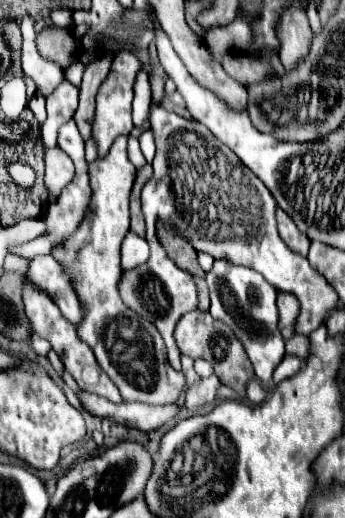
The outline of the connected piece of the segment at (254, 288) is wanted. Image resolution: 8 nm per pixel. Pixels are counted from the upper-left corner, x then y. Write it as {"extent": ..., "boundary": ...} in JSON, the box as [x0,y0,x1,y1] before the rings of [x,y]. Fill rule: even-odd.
{"extent":[206,259,284,385],"boundary":[[[224,259],[214,263],[212,271],[206,275],[206,281],[210,287],[212,317],[226,323],[234,331],[234,335],[240,337],[240,343],[244,345],[244,351],[252,361],[256,377],[264,385],[268,385],[272,381],[272,373],[276,365],[284,357],[284,339],[278,331],[276,289],[268,281],[264,281],[264,277],[258,275],[254,269],[234,267]]]}

